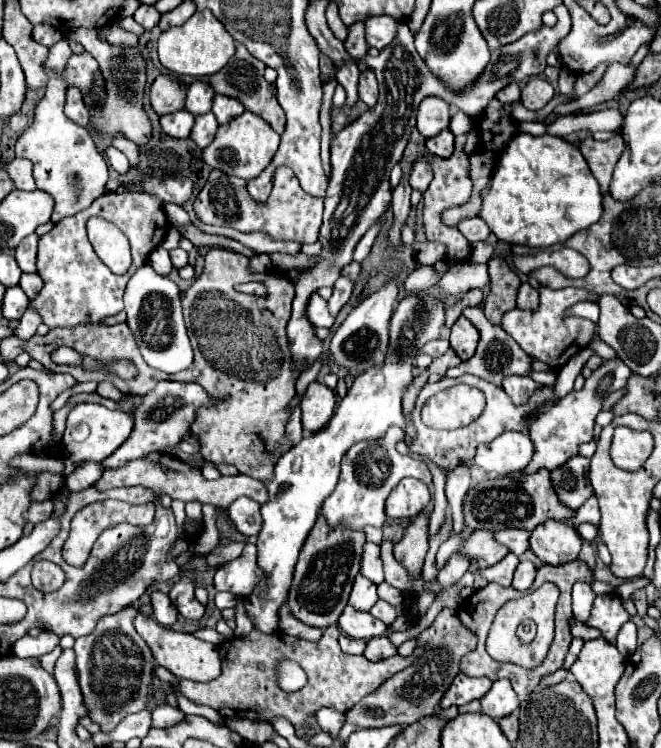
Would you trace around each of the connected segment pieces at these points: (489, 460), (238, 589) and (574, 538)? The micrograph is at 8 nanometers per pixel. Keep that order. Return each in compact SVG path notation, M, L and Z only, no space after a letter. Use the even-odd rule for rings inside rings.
M504 432L494 442L484 444L476 452L476 466L492 476L520 472L534 456L534 444L524 432Z
M246 544L242 554L232 560L222 564L216 574L214 574L214 588L220 592L230 592L238 598L248 598L254 588L260 584L264 578L264 572L258 566L256 558L256 546Z
M548 520L536 526L530 536L532 552L546 564L558 566L578 558L582 546L582 538L578 536L576 528L566 522Z

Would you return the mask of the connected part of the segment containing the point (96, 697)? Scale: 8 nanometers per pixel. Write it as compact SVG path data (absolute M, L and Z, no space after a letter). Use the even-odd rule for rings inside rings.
M124 608L120 614L104 616L90 636L78 638L74 644L76 672L84 696L84 708L102 732L114 730L122 718L146 710L148 704L148 690L154 678L154 656L148 644L134 630L134 616L134 608Z

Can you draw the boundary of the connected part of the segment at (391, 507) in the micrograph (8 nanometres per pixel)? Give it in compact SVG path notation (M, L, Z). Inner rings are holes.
M404 478L386 500L386 514L390 518L414 518L430 502L428 486L416 478Z

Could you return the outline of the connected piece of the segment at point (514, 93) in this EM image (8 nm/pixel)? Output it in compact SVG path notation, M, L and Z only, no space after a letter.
M510 84L508 88L500 90L496 94L496 98L502 102L502 104L514 104L514 102L520 102L520 86L518 84Z

